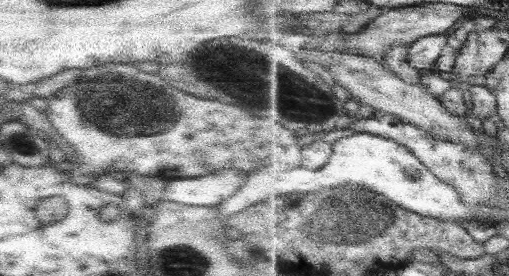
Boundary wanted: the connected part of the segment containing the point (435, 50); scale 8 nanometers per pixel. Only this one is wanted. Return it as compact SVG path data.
M445 34L428 36L413 43L410 48L410 63L422 72L433 71L449 42L449 37L450 35Z

